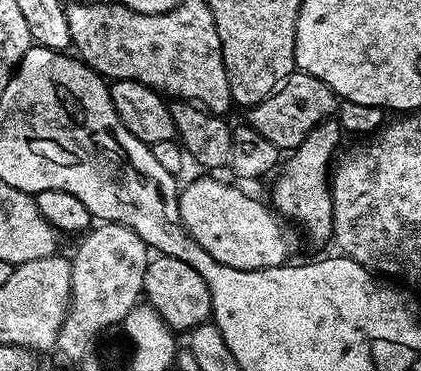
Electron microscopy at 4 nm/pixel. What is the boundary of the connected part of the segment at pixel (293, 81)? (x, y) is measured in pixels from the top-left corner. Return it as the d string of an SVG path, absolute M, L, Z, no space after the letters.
M296 72L288 76L287 81L269 95L261 104L250 107L246 111L246 121L265 140L270 140L281 152L295 150L317 124L321 124L325 119L332 117L337 110L337 96L317 76Z

